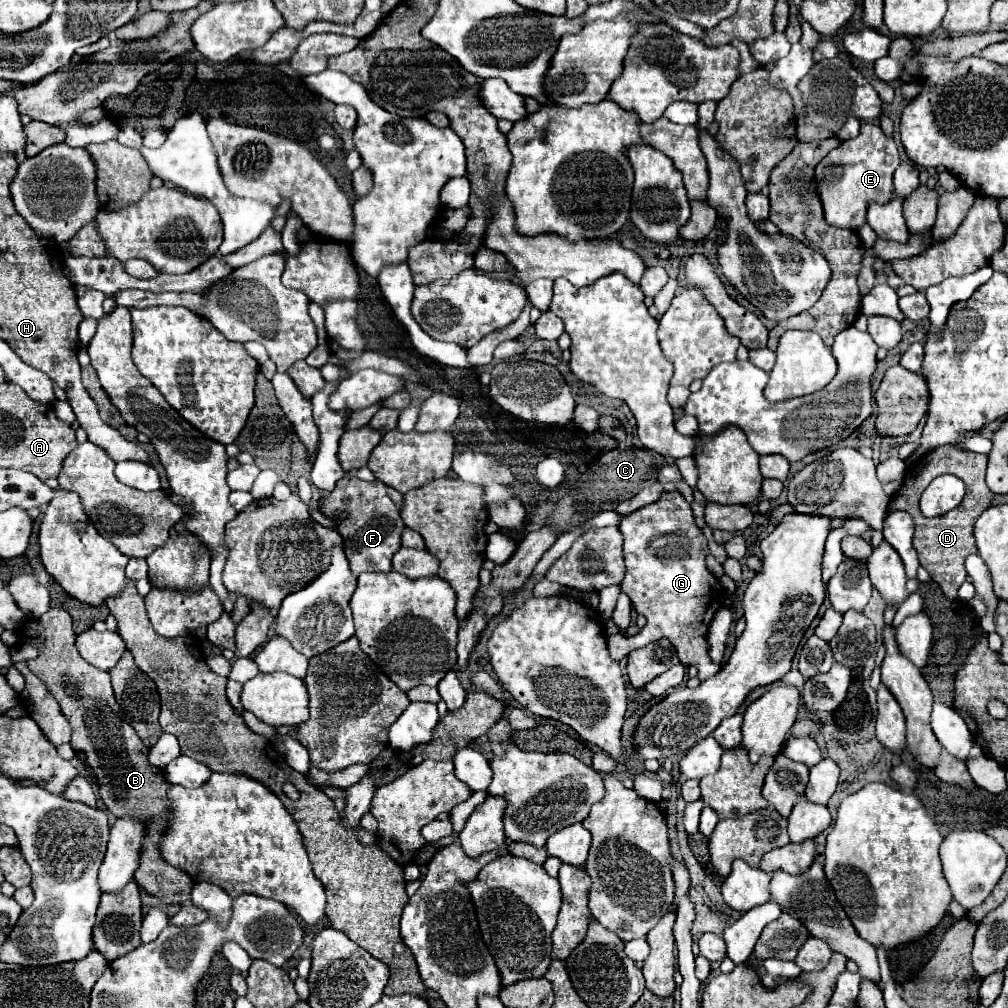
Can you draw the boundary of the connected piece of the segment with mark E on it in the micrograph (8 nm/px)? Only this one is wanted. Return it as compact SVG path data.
M862 122L860 134L854 140L842 142L814 168L814 180L830 226L858 230L866 222L870 202L888 202L894 196L892 174L898 168L898 148L892 138L886 138L878 124Z

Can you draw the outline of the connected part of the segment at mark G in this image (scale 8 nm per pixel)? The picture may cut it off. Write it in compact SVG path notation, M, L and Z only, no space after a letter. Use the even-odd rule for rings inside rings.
M664 492L656 504L622 516L620 532L624 534L626 562L626 576L620 588L632 600L634 610L644 614L648 622L636 636L627 637L621 632L609 636L610 656L622 660L640 646L658 638L670 638L678 650L680 662L698 666L700 680L716 676L720 666L714 664L706 652L706 634L712 616L720 610L720 602L724 604L726 590L704 564L706 538L694 524L690 504L680 492Z

